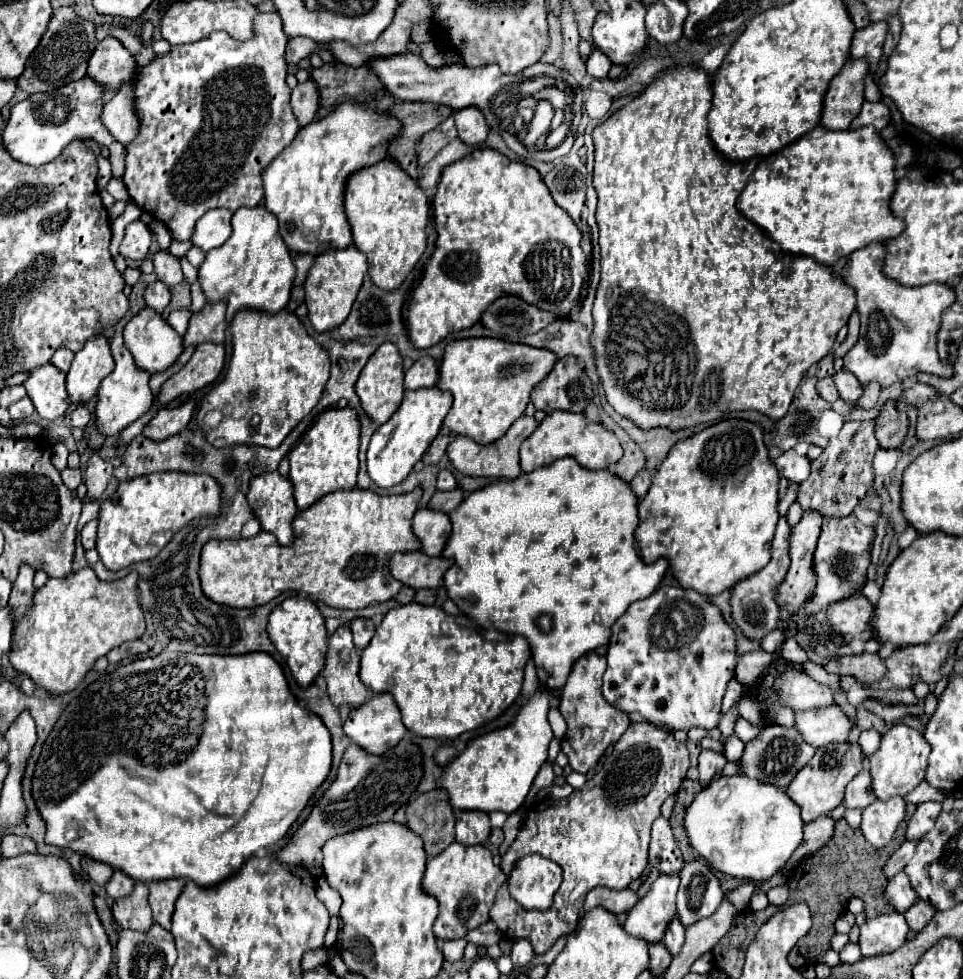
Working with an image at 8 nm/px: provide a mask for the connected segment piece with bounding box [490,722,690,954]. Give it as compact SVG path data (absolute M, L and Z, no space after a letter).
M632 722L622 740L614 746L612 756L606 758L604 766L596 770L592 780L586 780L586 784L580 790L574 790L570 796L554 800L538 800L526 810L526 818L520 826L518 838L510 844L506 854L502 856L502 870L504 874L510 874L516 866L516 862L522 856L528 854L540 854L542 858L548 858L556 862L562 868L562 884L554 894L554 902L546 912L538 910L524 910L508 892L508 886L502 884L498 890L498 896L490 908L490 920L498 926L498 930L508 936L510 940L528 940L536 954L546 954L554 942L562 936L570 936L574 928L578 926L580 908L584 906L586 894L596 888L612 888L612 890L624 890L634 880L638 880L646 866L648 866L648 842L650 842L650 826L660 816L660 808L664 800L678 790L680 782L684 780L686 772L690 768L688 760L688 748L684 742L676 742L672 732L666 732L662 728L656 728L654 724L646 722Z

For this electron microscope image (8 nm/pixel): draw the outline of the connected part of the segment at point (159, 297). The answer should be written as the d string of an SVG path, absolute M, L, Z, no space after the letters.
M154 282L152 286L146 288L144 300L146 300L146 306L162 314L162 310L170 304L170 288L166 288L162 282Z

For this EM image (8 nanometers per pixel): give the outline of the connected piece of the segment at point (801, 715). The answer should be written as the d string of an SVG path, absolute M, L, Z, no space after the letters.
M840 706L796 712L794 720L794 728L800 732L802 740L814 748L828 746L832 742L846 742L848 734L852 732L852 722Z

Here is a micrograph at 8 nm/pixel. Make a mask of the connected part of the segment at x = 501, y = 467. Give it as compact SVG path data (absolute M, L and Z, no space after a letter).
M520 416L498 442L486 444L486 446L474 442L472 438L456 436L447 448L447 455L450 456L454 468L464 476L484 476L484 478L508 478L508 480L512 480L512 478L518 478L522 474L520 460L518 460L518 448L536 430L536 426L538 426L538 422L534 418Z

